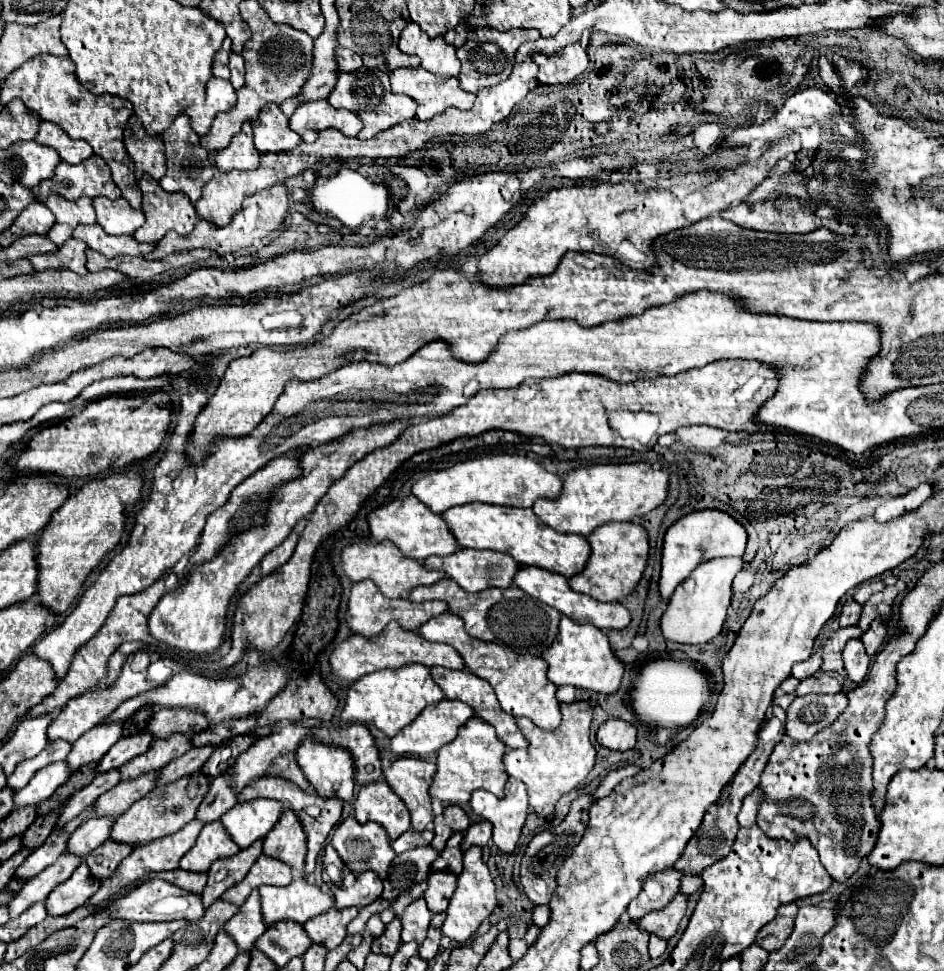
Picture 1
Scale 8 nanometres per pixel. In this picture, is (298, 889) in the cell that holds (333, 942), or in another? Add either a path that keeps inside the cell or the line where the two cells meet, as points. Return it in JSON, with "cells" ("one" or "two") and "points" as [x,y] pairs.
{"cells":"two","points":[[303,925],[307,920],[319,916],[319,914],[324,914],[327,910],[334,907]]}

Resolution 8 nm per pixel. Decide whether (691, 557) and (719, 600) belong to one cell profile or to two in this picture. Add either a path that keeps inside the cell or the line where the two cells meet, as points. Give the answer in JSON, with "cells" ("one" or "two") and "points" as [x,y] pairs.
{"cells":"two","points":[[677,586],[684,582],[691,575],[691,572],[694,572],[699,567],[699,564],[707,562],[707,560],[713,560],[713,558],[725,558]]}

